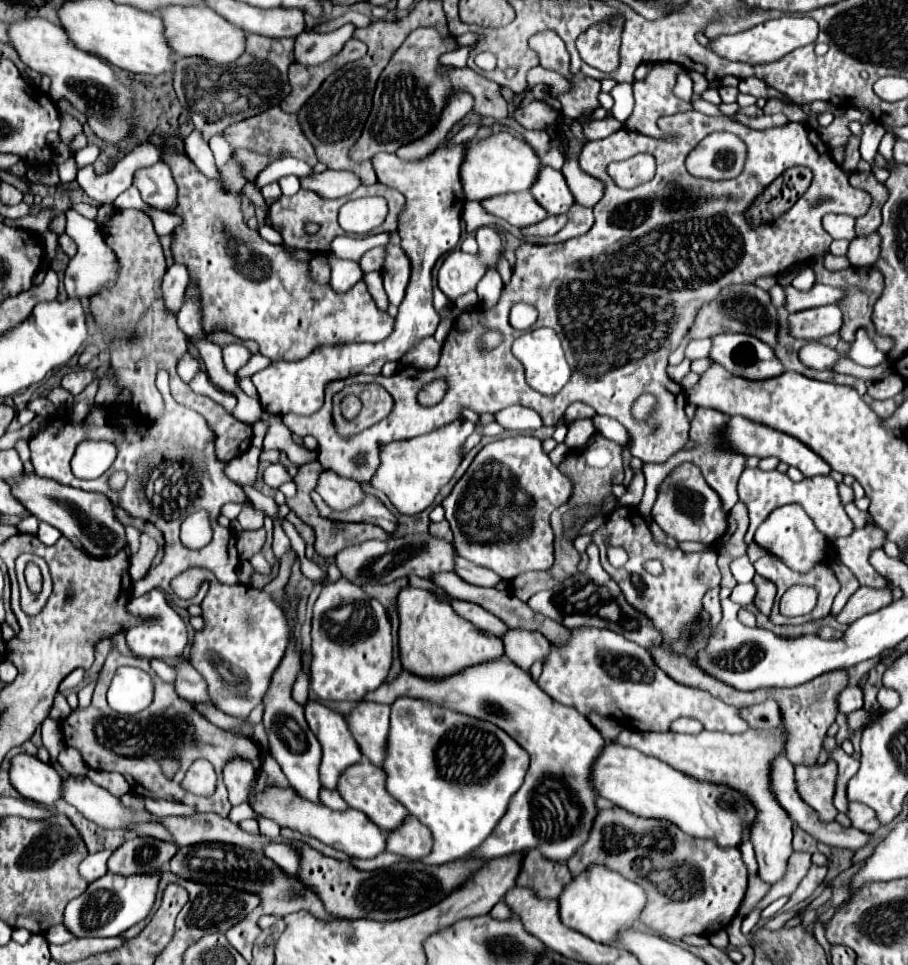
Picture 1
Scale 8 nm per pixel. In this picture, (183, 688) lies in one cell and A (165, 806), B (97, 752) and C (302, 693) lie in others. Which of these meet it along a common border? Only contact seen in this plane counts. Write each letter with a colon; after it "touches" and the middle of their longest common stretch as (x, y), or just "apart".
A: apart
B: touches (179, 695)
C: apart

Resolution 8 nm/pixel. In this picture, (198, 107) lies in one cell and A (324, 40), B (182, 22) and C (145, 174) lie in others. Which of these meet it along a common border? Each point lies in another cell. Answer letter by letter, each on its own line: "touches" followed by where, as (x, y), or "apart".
A: touches (293, 48)
B: touches (215, 61)
C: apart

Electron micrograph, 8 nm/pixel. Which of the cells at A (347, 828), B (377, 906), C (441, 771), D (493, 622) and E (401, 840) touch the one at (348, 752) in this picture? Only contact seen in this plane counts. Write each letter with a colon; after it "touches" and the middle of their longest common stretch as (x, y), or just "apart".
A: apart
B: apart
C: apart
D: apart
E: apart

